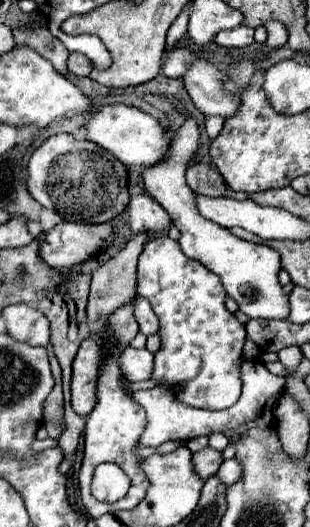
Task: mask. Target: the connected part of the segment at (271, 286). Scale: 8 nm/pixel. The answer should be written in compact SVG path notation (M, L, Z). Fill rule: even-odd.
M188 118L186 124L172 138L170 154L166 156L166 160L162 160L160 166L156 164L142 170L146 192L164 206L164 210L174 220L174 226L182 232L178 240L182 246L182 252L188 258L198 260L208 270L212 270L220 278L228 296L238 302L238 308L246 316L284 320L290 314L290 302L288 302L288 294L284 292L284 286L278 280L280 254L276 254L272 248L264 244L240 240L230 230L224 230L222 226L216 226L216 222L208 222L206 218L200 218L200 214L196 214L196 194L188 188L184 174L186 174L188 162L192 160L192 154L198 150L198 140L200 140L198 122L196 118Z

